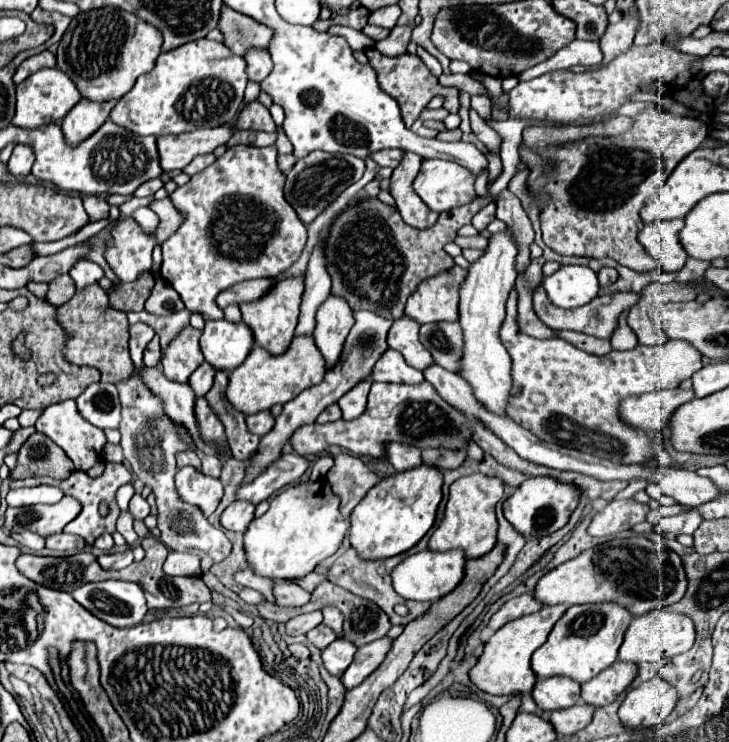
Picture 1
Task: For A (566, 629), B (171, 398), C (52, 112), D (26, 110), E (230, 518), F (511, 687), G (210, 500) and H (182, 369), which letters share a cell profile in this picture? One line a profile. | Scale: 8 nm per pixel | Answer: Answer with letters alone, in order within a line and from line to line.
A
B
C D
E
F
G
H

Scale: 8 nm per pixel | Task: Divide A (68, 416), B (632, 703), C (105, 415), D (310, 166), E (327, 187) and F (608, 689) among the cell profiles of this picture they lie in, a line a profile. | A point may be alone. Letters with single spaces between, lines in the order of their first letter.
A
B
C
D E
F

